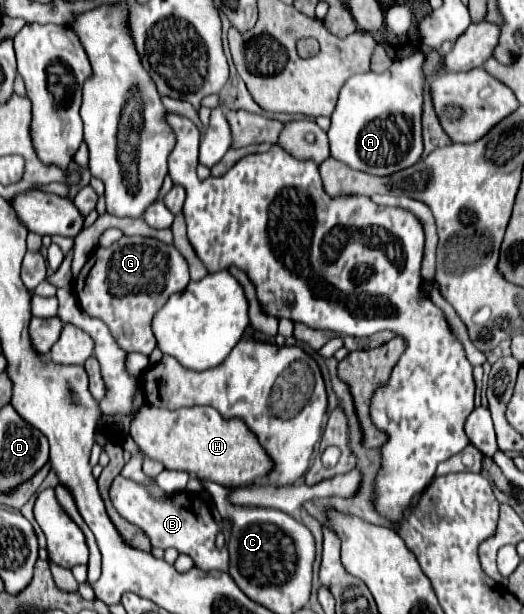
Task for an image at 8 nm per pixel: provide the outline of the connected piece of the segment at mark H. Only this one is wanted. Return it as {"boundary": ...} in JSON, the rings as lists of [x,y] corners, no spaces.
{"boundary":[[[142,406],[130,424],[130,436],[148,458],[162,462],[168,470],[184,470],[198,480],[210,480],[226,488],[264,482],[274,470],[274,460],[260,446],[244,420],[226,420],[218,410],[208,406],[178,410]]]}

